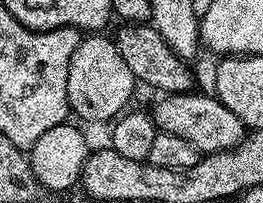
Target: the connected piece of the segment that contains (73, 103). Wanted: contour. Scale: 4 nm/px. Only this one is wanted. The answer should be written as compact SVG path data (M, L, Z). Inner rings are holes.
M92 33L81 38L78 49L74 49L74 57L70 57L66 97L69 98L71 114L88 123L107 124L115 120L129 106L127 103L131 101L132 94L138 90L134 73L130 73L126 61L122 61L122 53L118 53L115 42L106 36L104 33Z

